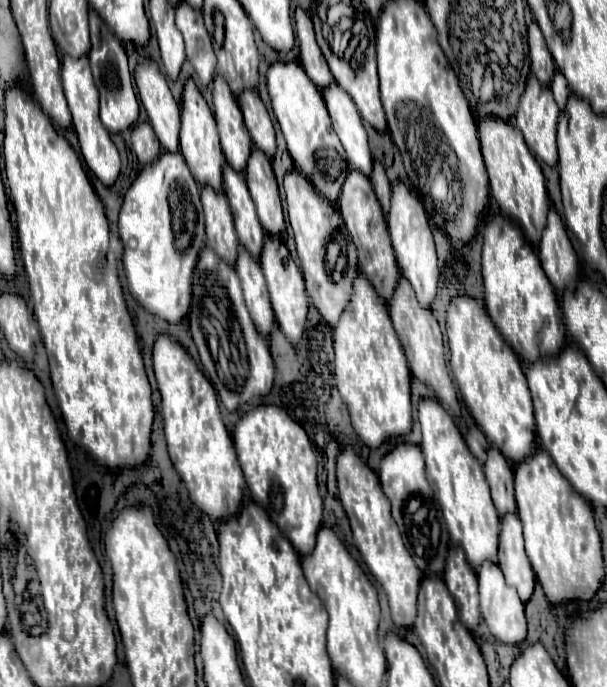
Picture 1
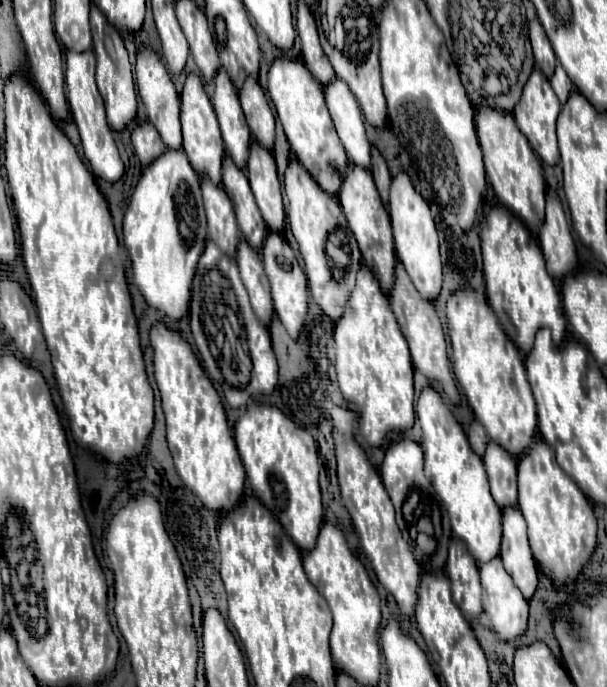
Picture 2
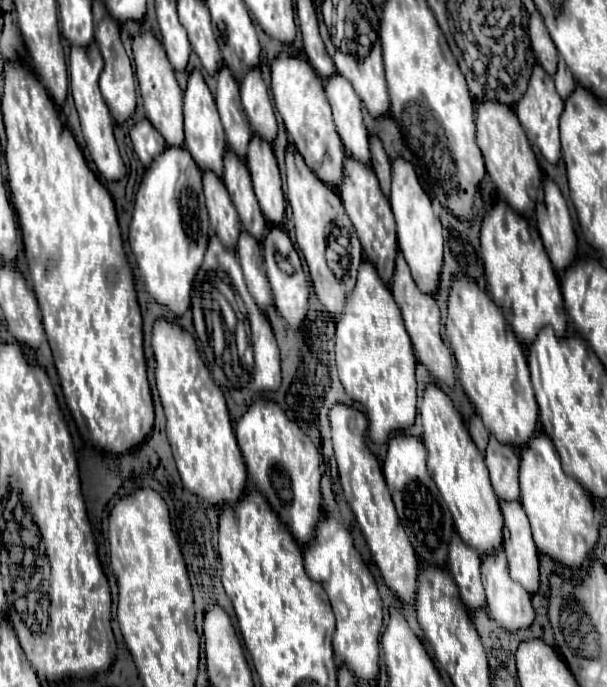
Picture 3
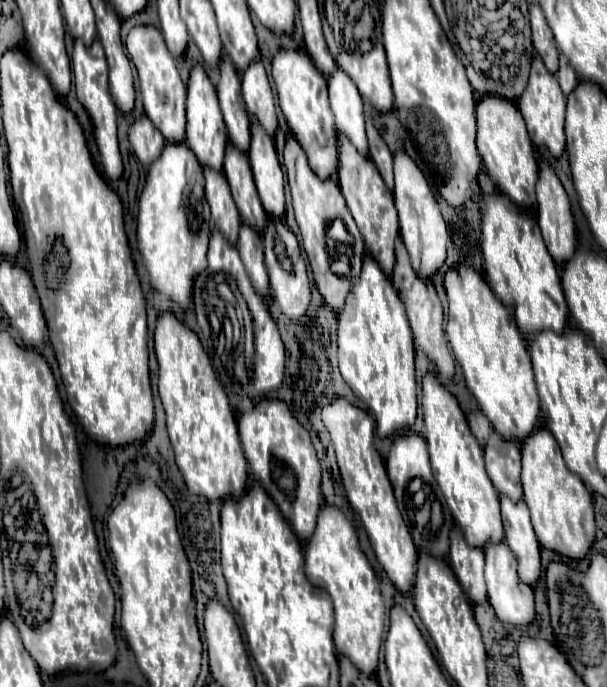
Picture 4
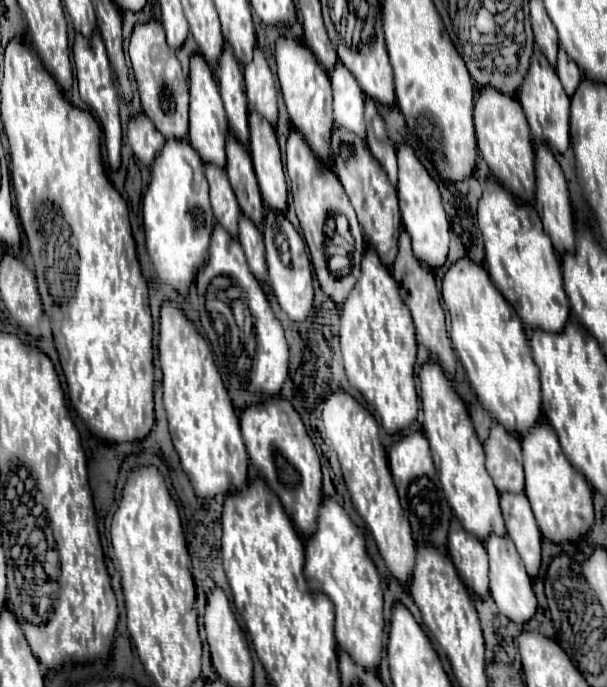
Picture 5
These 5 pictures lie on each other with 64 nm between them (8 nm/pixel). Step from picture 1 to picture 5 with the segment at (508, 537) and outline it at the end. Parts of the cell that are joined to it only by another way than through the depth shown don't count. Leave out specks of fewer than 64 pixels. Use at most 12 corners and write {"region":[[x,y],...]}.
{"region":[[500,496],[508,536],[528,576],[540,568],[542,534],[528,496]]}

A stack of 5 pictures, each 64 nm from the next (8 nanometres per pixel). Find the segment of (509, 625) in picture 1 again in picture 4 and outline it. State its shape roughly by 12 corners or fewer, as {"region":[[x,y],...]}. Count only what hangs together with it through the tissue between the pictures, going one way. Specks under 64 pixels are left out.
{"region":[[488,542],[486,586],[498,618],[534,620],[534,592],[506,542]]}

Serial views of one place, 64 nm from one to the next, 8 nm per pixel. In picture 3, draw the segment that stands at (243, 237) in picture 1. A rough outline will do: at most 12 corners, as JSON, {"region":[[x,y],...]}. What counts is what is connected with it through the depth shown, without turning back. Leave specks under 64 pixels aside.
{"region":[[232,150],[222,180],[244,230],[262,240],[266,224],[246,162]]}

